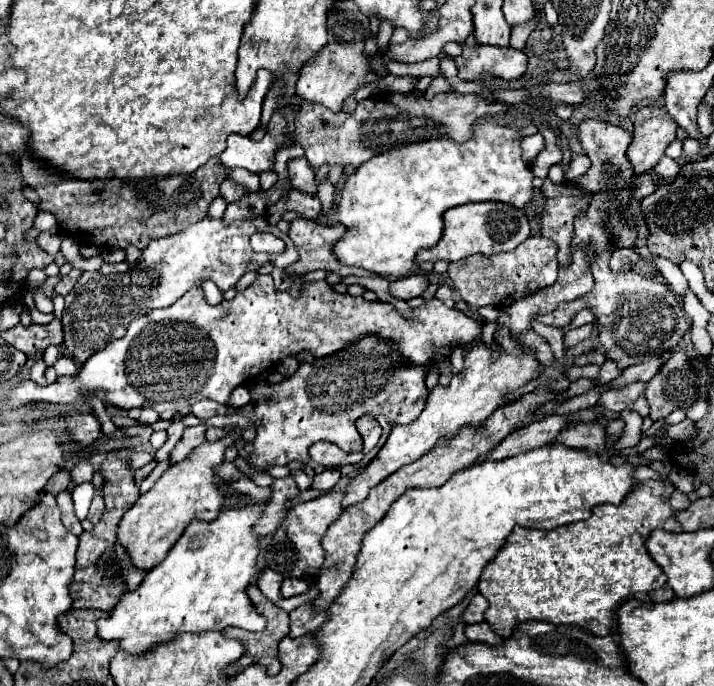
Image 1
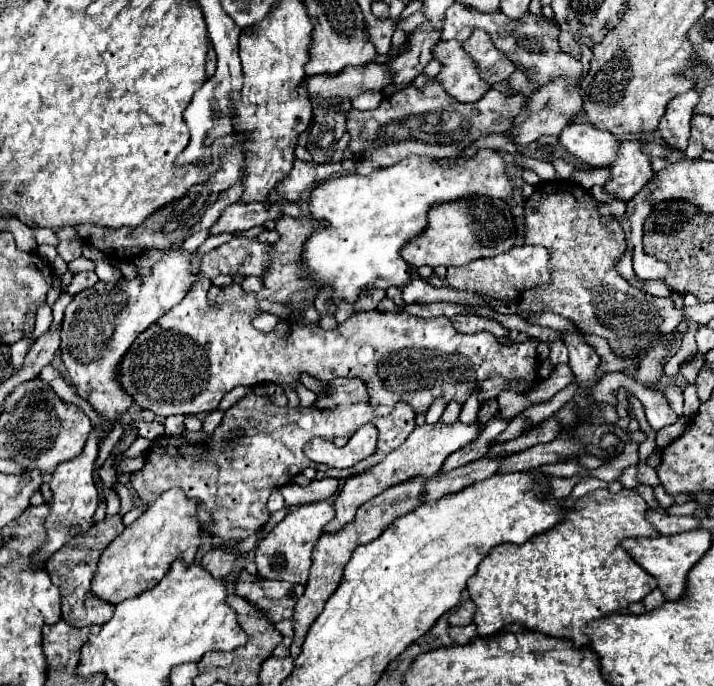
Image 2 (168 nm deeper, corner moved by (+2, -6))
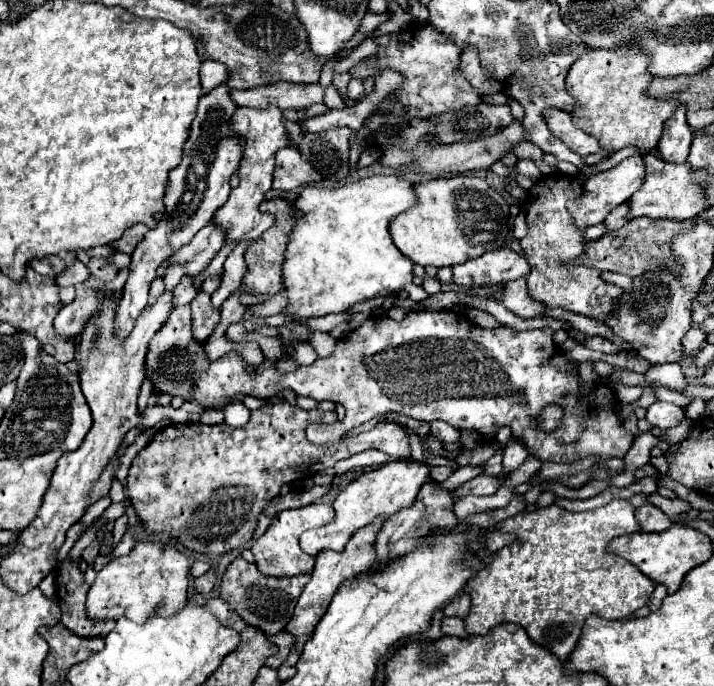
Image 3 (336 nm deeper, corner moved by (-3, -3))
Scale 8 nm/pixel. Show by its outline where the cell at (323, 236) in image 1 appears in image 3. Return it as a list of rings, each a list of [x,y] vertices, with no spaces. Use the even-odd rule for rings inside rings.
[[[275,198],[275,200],[265,200],[263,206],[261,206],[263,212],[269,212],[275,216],[275,224],[271,226],[271,230],[267,230],[267,234],[263,234],[257,242],[249,244],[249,248],[245,250],[245,262],[247,262],[247,274],[243,278],[243,286],[247,286],[249,290],[241,292],[239,300],[241,304],[249,306],[249,304],[255,304],[259,300],[267,300],[269,296],[275,296],[277,292],[283,290],[283,254],[285,254],[285,248],[287,248],[287,242],[289,242],[289,234],[293,230],[293,208],[289,202],[281,200],[281,198]]]

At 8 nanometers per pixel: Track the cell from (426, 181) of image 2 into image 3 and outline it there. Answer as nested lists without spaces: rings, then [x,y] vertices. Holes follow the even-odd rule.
[[[371,176],[335,190],[305,188],[293,202],[295,226],[289,236],[285,262],[283,262],[287,306],[281,314],[285,314],[289,320],[309,320],[309,318],[325,316],[331,312],[345,312],[357,302],[363,302],[393,290],[405,290],[409,292],[411,300],[417,304],[423,302],[429,294],[423,290],[423,286],[415,286],[411,282],[413,264],[403,254],[399,254],[389,234],[391,218],[409,210],[411,206],[415,206],[415,202],[417,200],[415,200],[413,184],[397,176]]]

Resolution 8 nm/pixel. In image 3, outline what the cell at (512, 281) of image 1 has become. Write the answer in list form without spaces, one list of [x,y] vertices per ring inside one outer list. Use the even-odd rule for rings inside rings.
[[[497,248],[485,252],[479,258],[467,260],[451,268],[451,282],[457,286],[481,286],[481,284],[499,284],[517,278],[525,278],[529,274],[529,262],[525,256],[515,254],[511,248]]]

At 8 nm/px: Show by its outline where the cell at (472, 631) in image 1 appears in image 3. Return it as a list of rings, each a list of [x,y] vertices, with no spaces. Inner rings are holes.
[[[443,618],[443,620],[441,620],[441,630],[443,630],[443,634],[447,634],[447,636],[457,636],[457,638],[469,636],[467,630],[465,630],[463,620],[459,620],[459,618]]]

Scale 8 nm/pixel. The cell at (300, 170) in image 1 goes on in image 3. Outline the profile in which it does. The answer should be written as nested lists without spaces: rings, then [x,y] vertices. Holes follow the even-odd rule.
[[[285,146],[277,154],[277,164],[273,172],[273,188],[275,190],[297,190],[301,186],[319,182],[321,176],[313,170],[309,162],[299,156],[299,150],[293,146]]]

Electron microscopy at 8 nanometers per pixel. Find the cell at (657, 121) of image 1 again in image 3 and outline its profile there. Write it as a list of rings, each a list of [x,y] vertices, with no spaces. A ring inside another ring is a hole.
[[[627,158],[621,164],[613,166],[607,172],[599,172],[595,176],[589,176],[583,184],[583,194],[579,200],[575,202],[567,202],[567,210],[573,218],[573,222],[579,228],[589,228],[595,224],[601,224],[605,220],[605,216],[619,204],[627,202],[627,198],[631,198],[643,184],[645,178],[645,164],[643,160],[635,160],[635,158]]]

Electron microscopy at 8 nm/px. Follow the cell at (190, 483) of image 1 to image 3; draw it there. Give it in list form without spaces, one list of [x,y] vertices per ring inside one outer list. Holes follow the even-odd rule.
[[[137,544],[131,554],[111,560],[97,574],[97,580],[87,594],[87,618],[117,620],[125,616],[135,624],[143,624],[155,614],[157,606],[163,606],[165,612],[159,614],[163,618],[169,618],[169,614],[181,610],[187,602],[189,568],[189,558],[185,554],[179,554],[179,550],[173,546]]]

